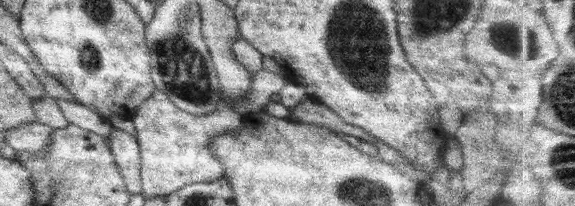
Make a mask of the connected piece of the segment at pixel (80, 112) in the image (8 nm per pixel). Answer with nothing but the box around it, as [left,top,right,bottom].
[56,98,112,140]

